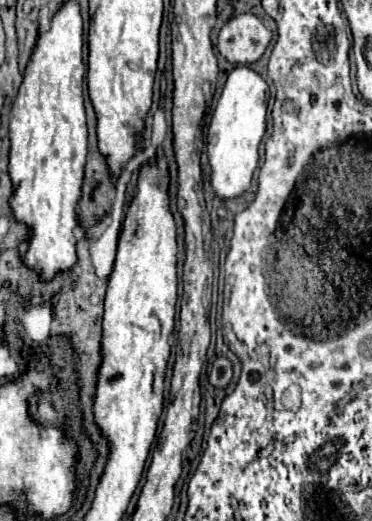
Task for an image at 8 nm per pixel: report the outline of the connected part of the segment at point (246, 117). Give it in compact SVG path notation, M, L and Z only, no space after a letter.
M236 67L224 85L208 127L208 161L212 167L212 189L222 201L236 199L250 189L252 175L258 167L258 147L266 133L268 85L250 67Z

